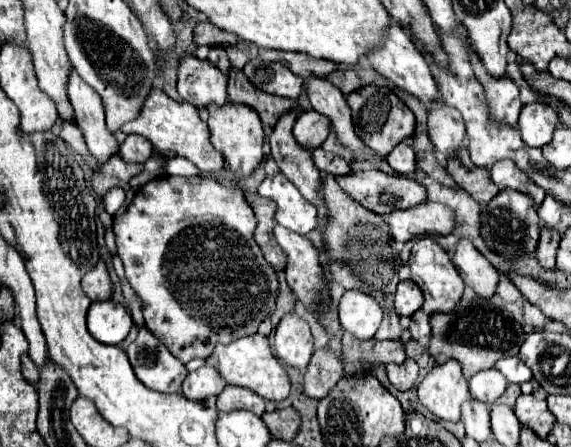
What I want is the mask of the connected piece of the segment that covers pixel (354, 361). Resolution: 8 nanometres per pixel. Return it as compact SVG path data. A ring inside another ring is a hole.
M344 332L342 336L344 342L344 370L346 376L352 374L364 374L366 370L372 370L374 364L378 362L396 362L402 364L406 360L404 354L404 344L402 340L360 340L360 338L352 338L352 334ZM364 362L368 362L368 368L364 368Z

